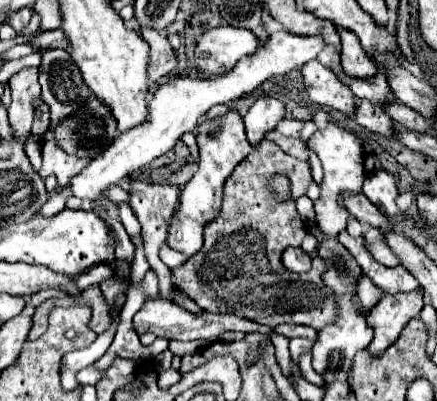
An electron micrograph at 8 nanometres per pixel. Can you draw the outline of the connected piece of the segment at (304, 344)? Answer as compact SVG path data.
M291 338L291 344L289 344L291 358L293 358L295 362L299 362L301 352L305 352L305 350L311 348L311 346L313 346L313 342L309 342L309 340L303 340L303 338Z

